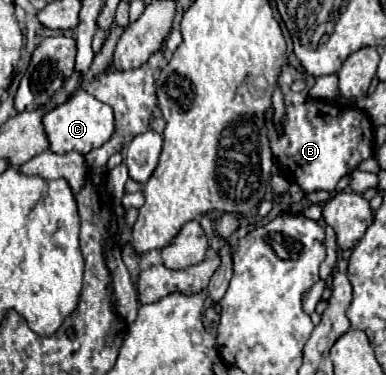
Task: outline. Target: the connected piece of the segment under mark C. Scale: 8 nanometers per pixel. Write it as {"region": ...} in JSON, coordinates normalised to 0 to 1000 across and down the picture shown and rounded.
{"region":[[[207,235],[187,251],[187,261],[171,277],[130,293],[114,309],[114,341],[130,373],[135,405],[145,411],[207,405],[212,416],[223,416],[238,395],[259,395],[259,384],[275,384],[285,373],[290,352],[301,347],[301,331],[295,331],[290,288]]]}

